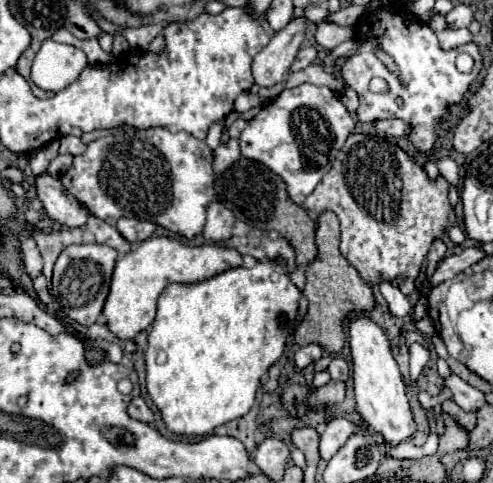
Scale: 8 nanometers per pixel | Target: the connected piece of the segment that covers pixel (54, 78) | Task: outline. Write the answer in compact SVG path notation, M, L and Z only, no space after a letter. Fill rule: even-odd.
M46 39L32 65L32 81L44 91L60 91L68 87L84 67L88 67L88 59L82 49Z

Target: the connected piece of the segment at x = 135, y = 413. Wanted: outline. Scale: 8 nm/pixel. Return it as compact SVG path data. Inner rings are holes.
M142 397L132 399L132 403L128 405L128 413L130 417L144 421L144 423L154 423L154 411L148 407L148 403Z

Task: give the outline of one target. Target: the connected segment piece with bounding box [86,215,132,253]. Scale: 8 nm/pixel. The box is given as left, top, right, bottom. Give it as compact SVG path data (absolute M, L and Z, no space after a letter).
M90 215L88 223L86 223L86 229L92 231L92 235L96 237L96 243L102 243L102 245L108 245L112 249L116 249L118 253L128 253L132 249L132 243L128 243L114 225L108 225L108 223L100 223L96 217Z

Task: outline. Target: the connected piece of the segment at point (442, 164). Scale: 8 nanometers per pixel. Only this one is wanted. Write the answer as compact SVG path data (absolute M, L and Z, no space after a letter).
M442 157L442 159L438 159L438 169L440 169L440 173L442 173L442 177L452 185L452 187L458 187L458 165L452 161L452 159L448 159L448 157Z

